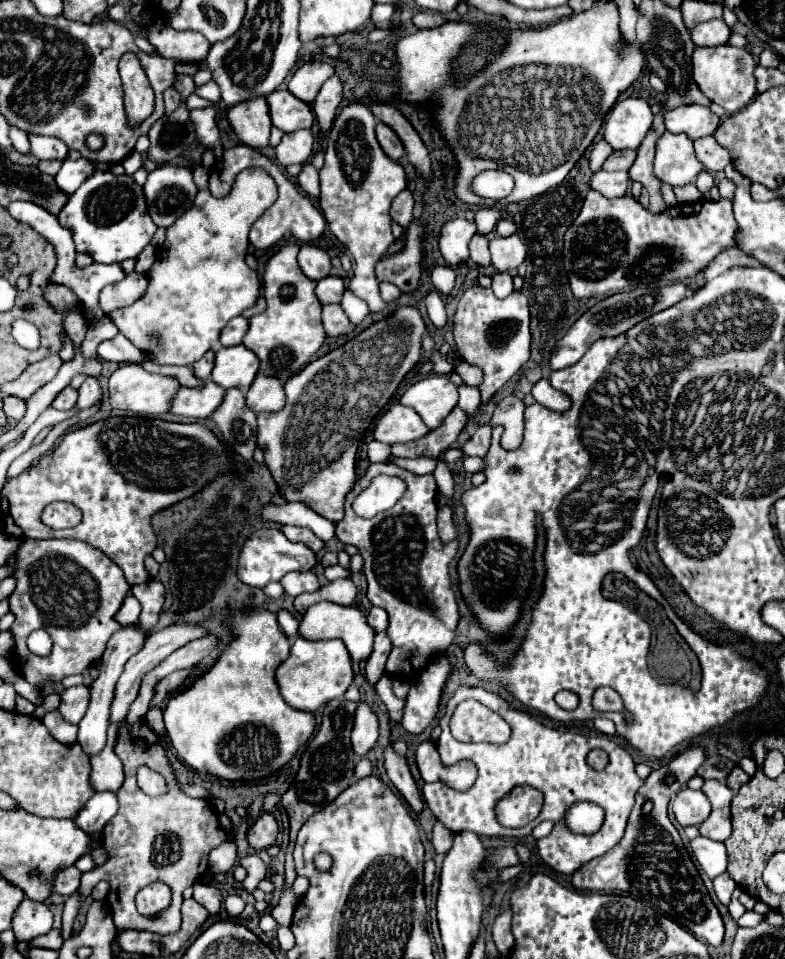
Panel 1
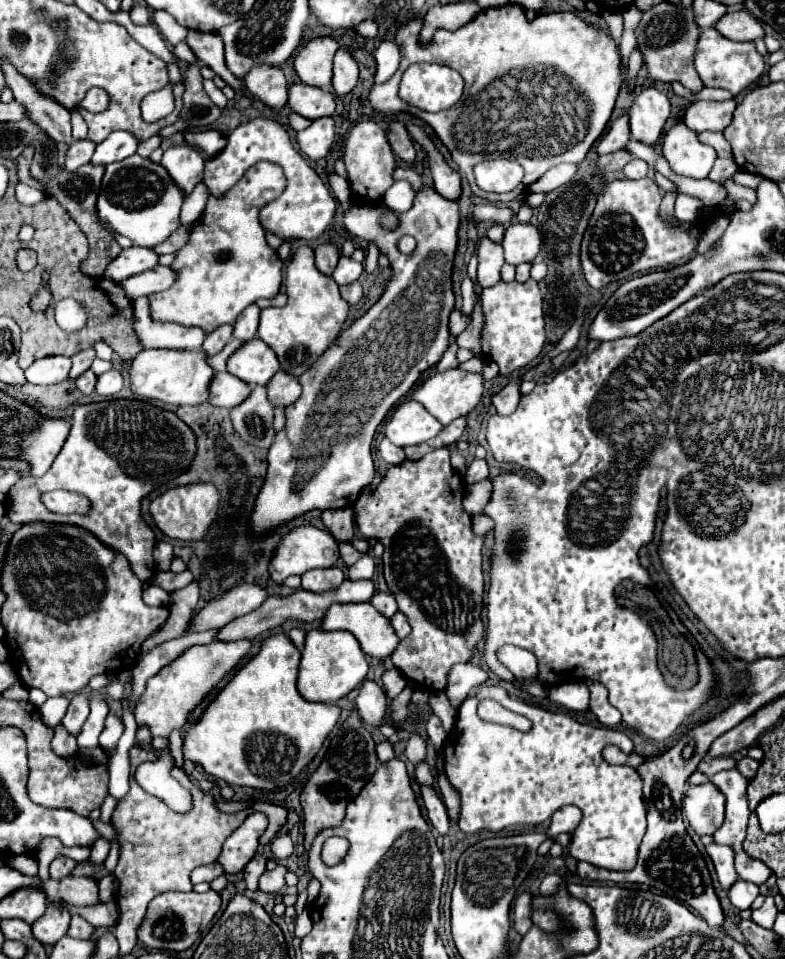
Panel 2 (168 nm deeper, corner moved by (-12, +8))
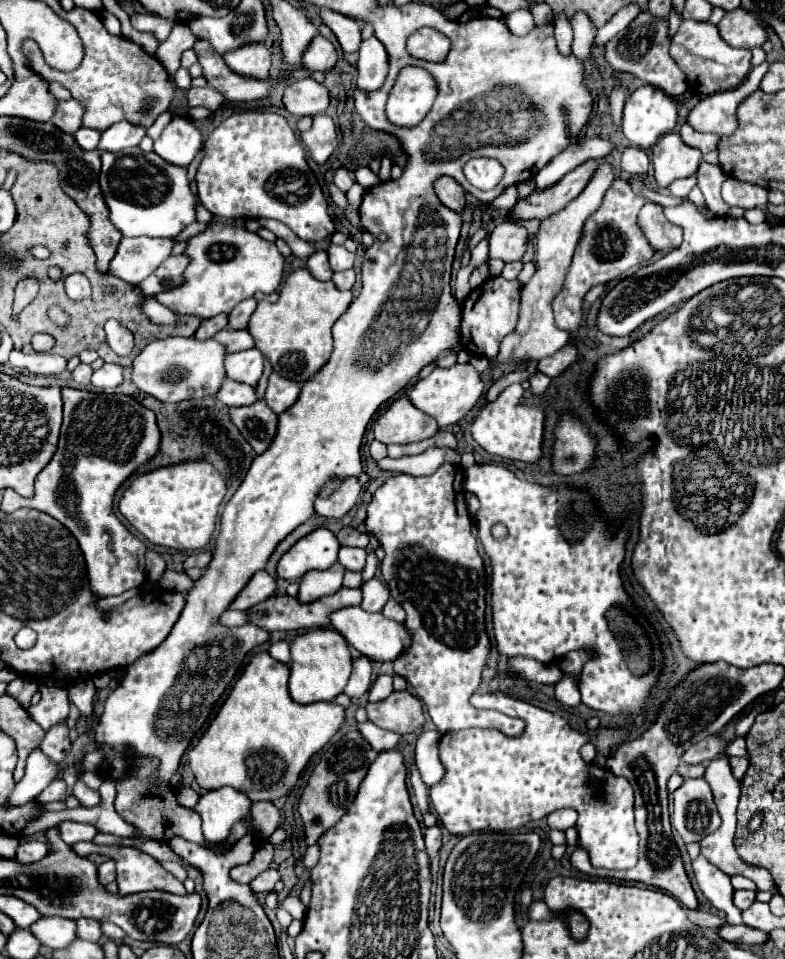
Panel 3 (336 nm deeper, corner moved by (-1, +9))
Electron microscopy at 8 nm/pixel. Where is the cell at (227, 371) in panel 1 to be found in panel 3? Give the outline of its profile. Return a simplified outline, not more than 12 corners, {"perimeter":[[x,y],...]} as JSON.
{"perimeter":[[257,348],[227,354],[227,378],[257,386],[263,360]]}

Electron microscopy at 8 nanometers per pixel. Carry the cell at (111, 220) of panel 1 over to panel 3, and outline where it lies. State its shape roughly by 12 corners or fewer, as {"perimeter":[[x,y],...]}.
{"perimeter":[[139,146],[101,154],[123,236],[175,238],[197,222],[185,166]]}

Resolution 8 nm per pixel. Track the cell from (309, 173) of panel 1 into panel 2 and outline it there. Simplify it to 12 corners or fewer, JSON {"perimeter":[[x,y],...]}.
{"perimeter":[[336,173],[328,175],[336,201],[346,211],[352,207],[348,181]]}

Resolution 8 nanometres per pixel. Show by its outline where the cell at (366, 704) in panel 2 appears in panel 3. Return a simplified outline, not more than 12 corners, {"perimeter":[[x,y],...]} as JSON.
{"perimeter":[[353,660],[345,694],[359,700],[371,686],[371,660]]}

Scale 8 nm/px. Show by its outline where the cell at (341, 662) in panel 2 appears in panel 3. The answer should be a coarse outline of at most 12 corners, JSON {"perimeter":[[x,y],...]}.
{"perimeter":[[333,628],[291,644],[289,692],[299,704],[333,700],[351,652]]}

